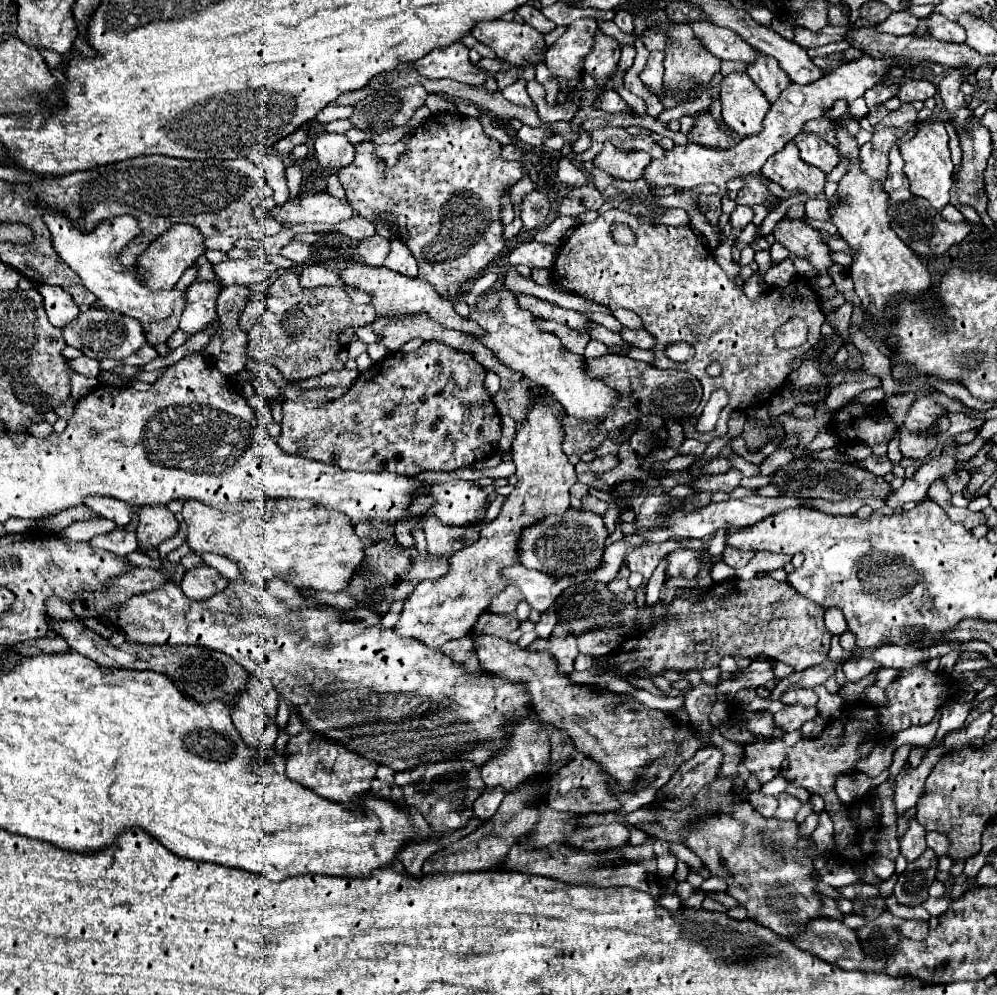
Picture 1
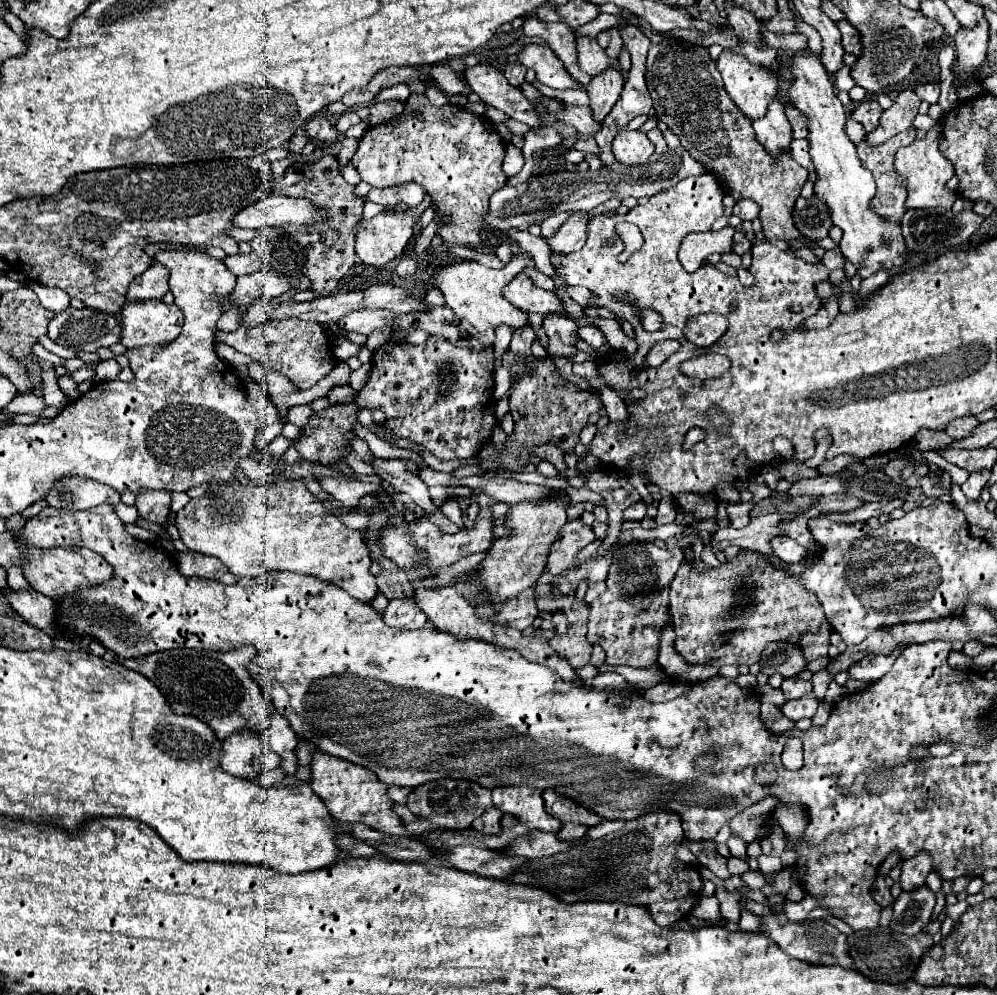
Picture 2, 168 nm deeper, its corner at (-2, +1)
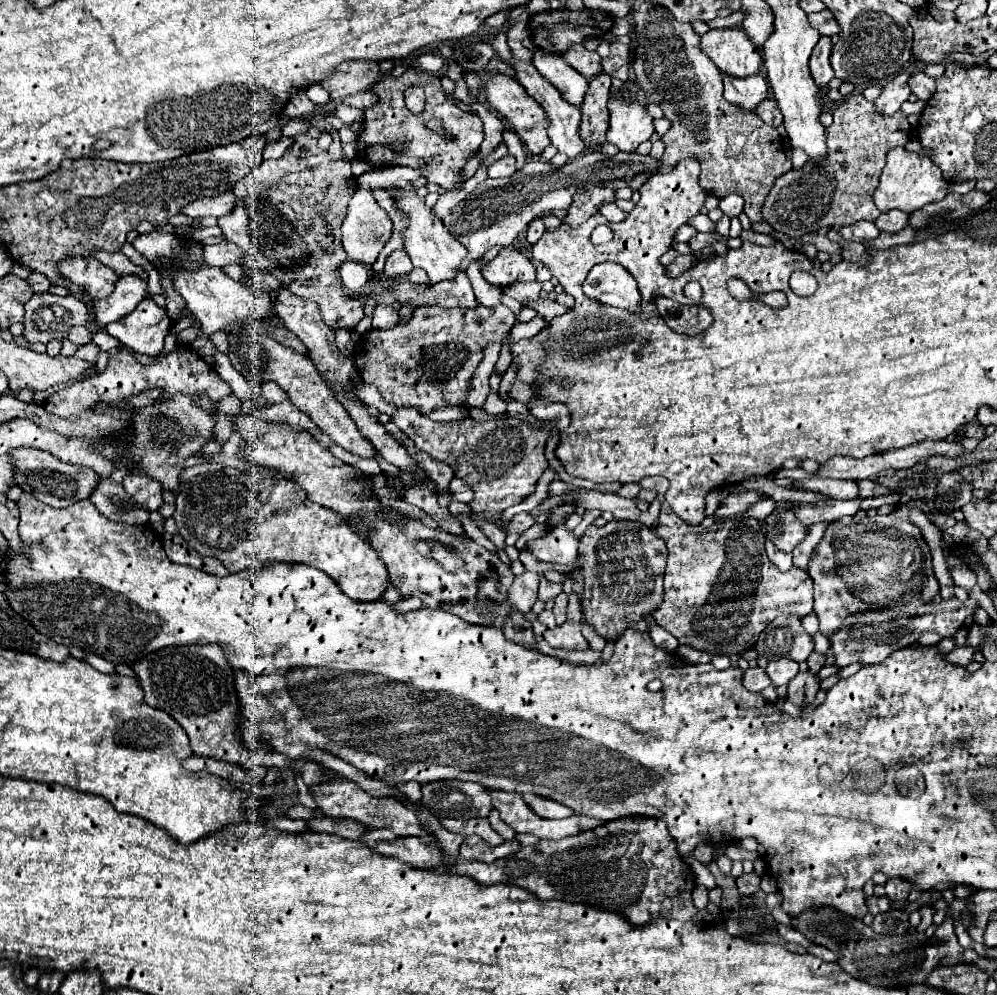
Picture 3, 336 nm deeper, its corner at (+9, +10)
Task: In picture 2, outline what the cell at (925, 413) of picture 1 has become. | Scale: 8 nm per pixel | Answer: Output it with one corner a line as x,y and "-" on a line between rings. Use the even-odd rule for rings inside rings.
964,417
964,419
954,419
948,427
946,433
954,439
962,439
962,437
970,437
972,431
980,425
980,421
976,417

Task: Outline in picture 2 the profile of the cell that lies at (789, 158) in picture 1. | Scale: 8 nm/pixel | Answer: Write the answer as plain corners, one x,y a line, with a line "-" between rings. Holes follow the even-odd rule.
772,99
766,115
752,121
752,129
756,133
756,139
766,147
768,153
780,155
782,151
788,151
792,141
792,129
784,115
784,103
780,99

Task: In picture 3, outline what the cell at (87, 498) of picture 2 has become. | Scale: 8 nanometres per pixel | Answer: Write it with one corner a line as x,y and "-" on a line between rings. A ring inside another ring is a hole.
19,448
13,452
13,458
15,458
17,486
23,488
23,492
31,492
35,498
39,498
41,502
53,508
67,508
83,498
89,498
99,482
97,472
89,468
79,468
73,464
59,462
59,458
55,458
53,454
37,450
37,448

